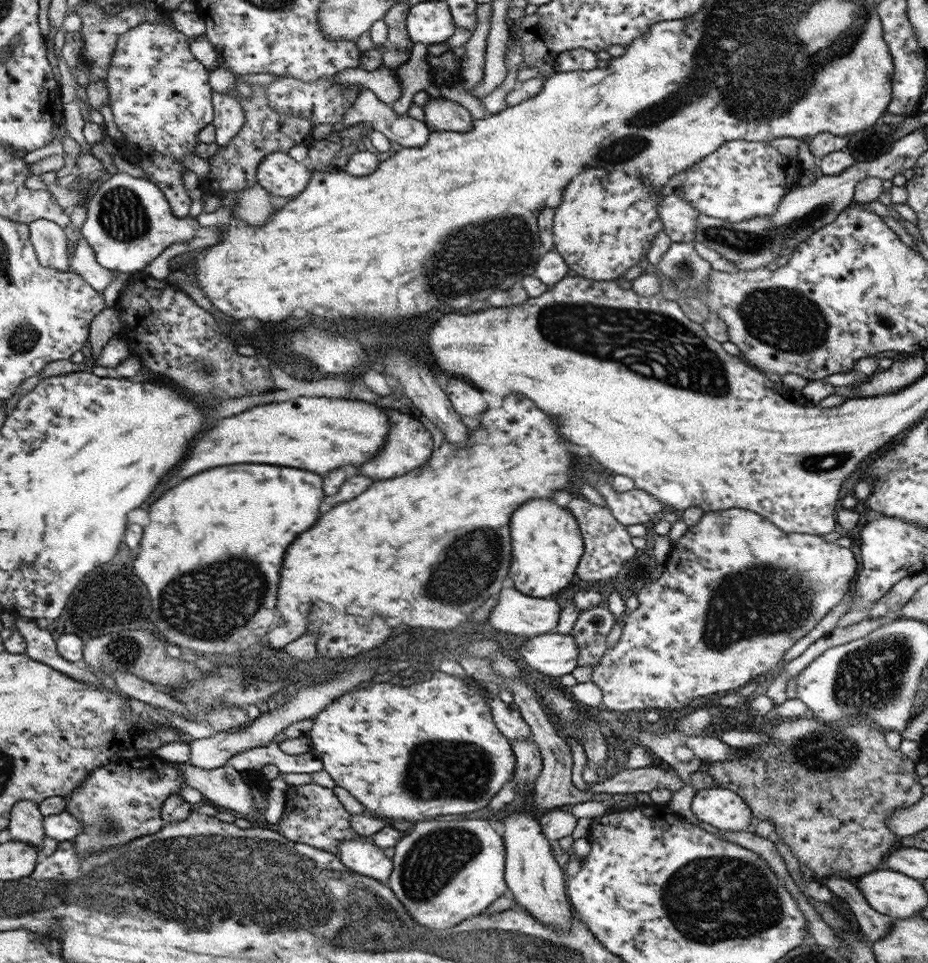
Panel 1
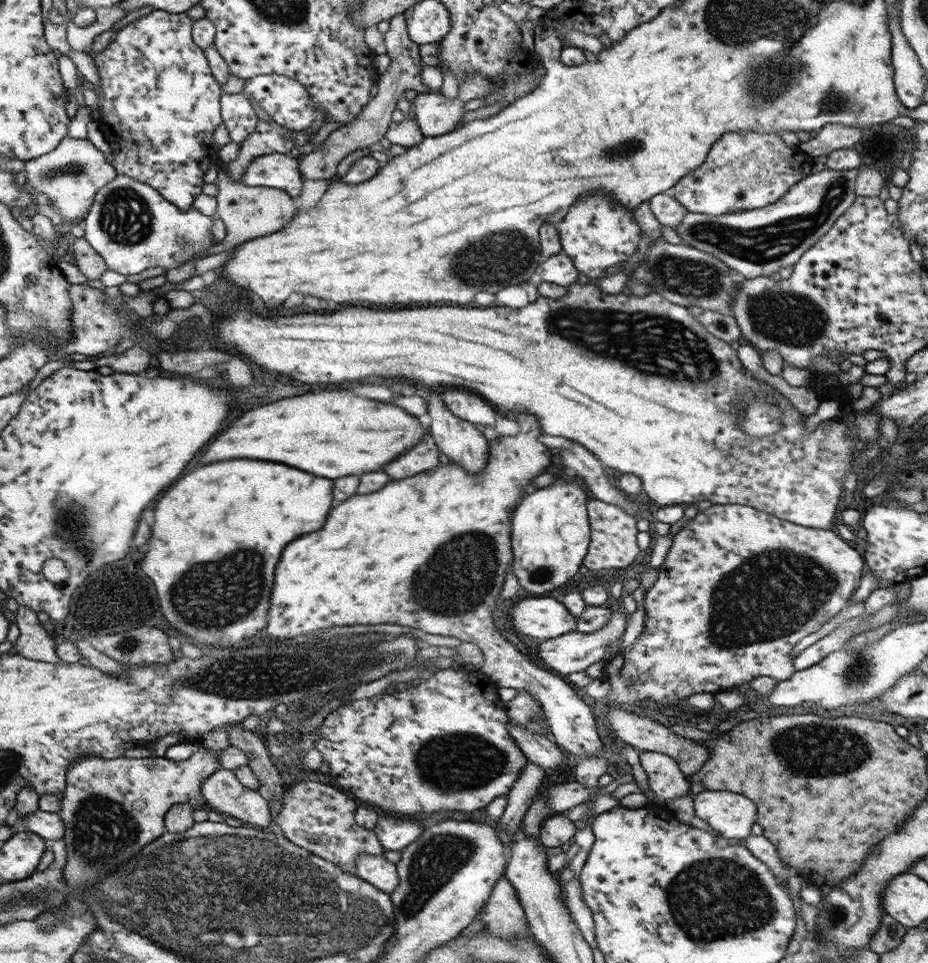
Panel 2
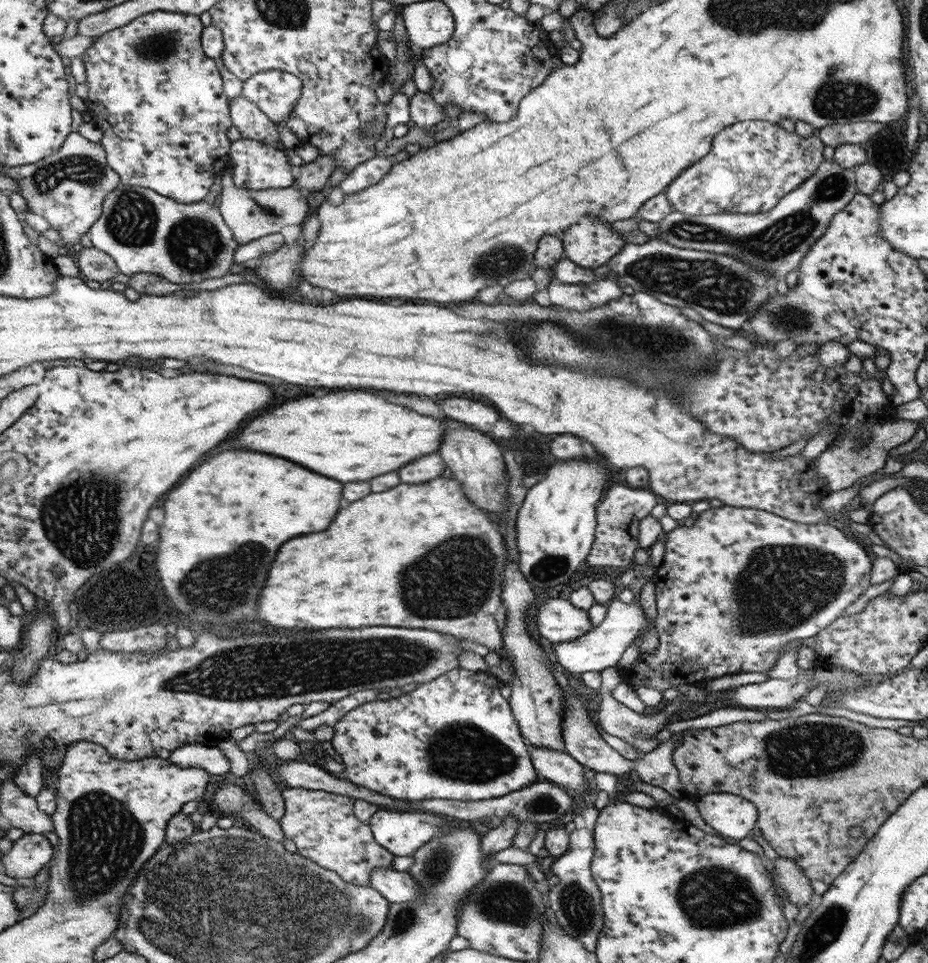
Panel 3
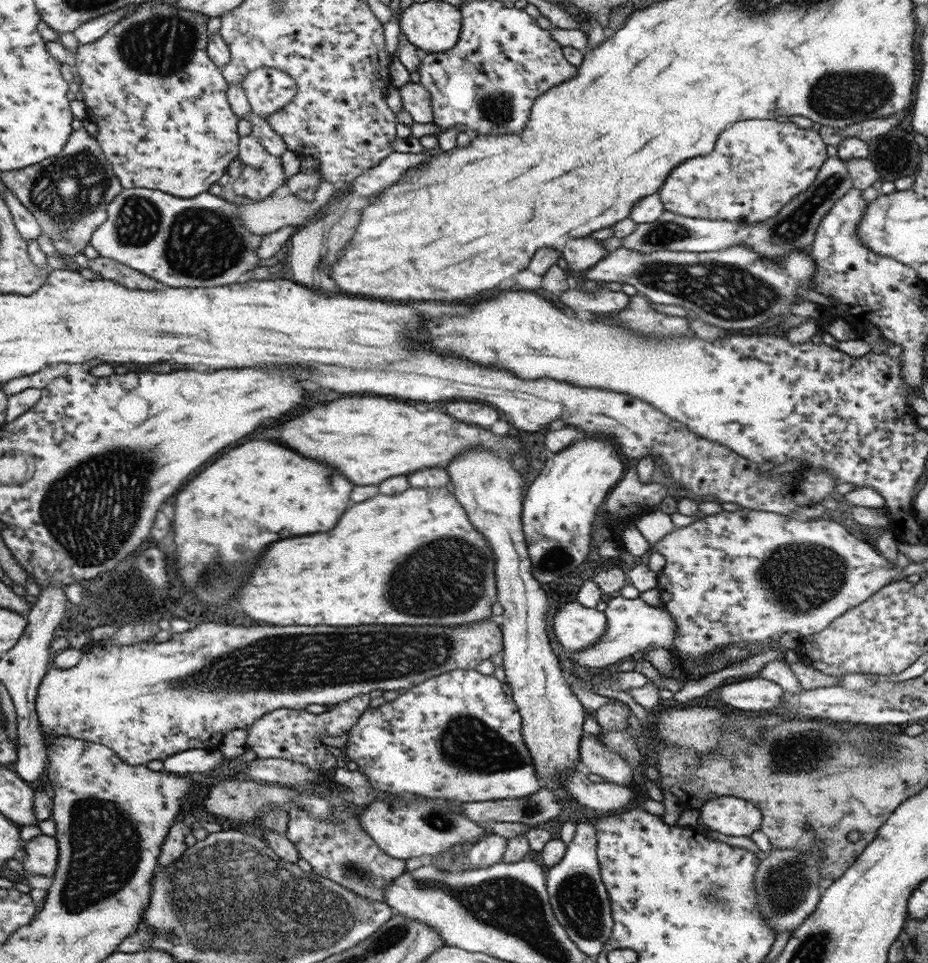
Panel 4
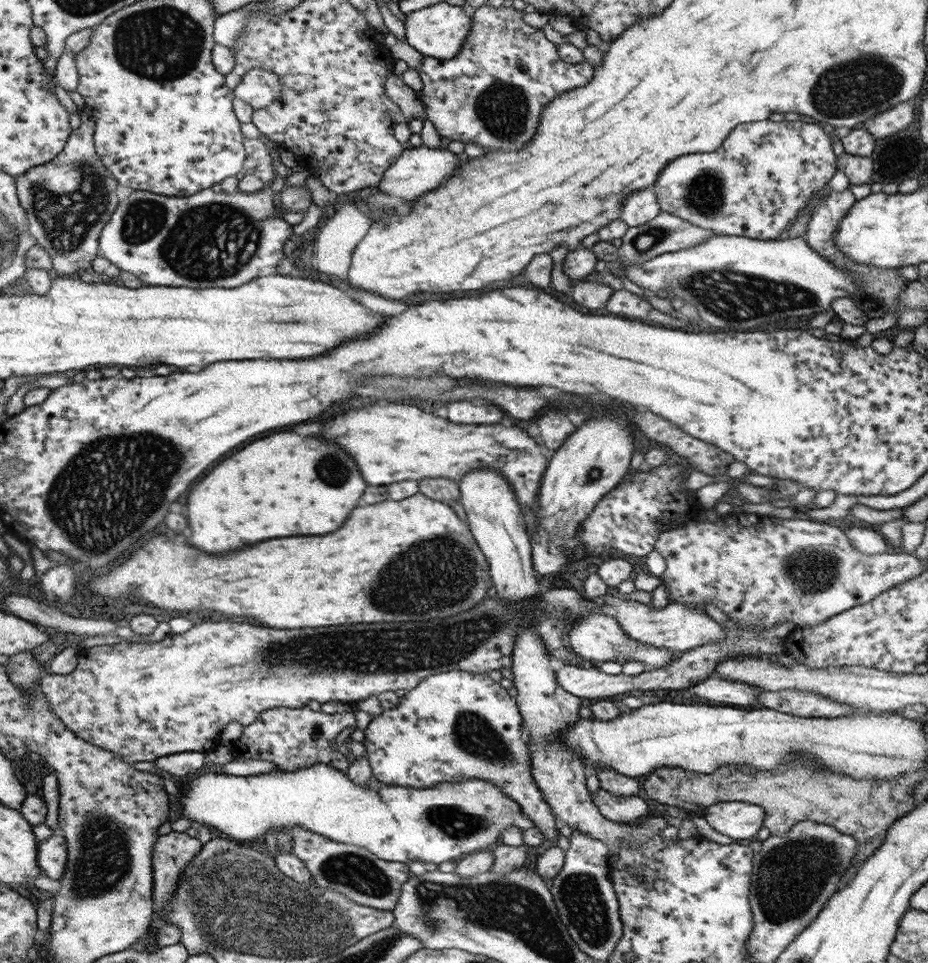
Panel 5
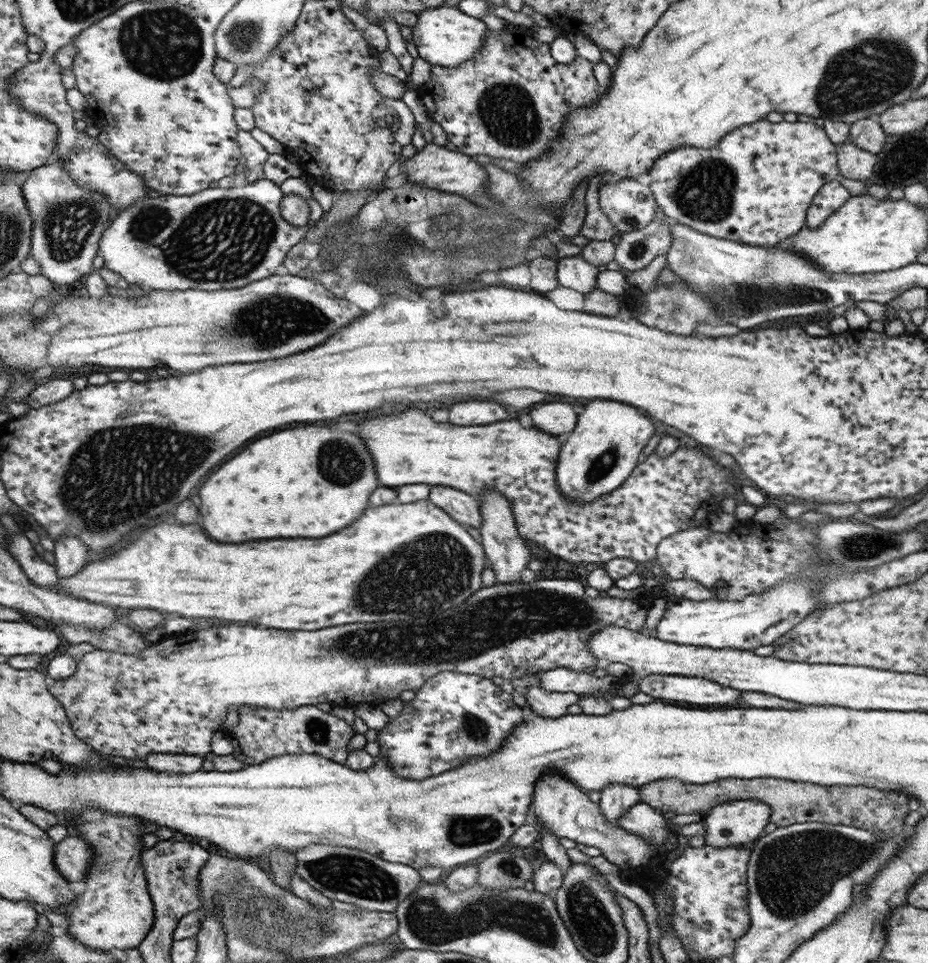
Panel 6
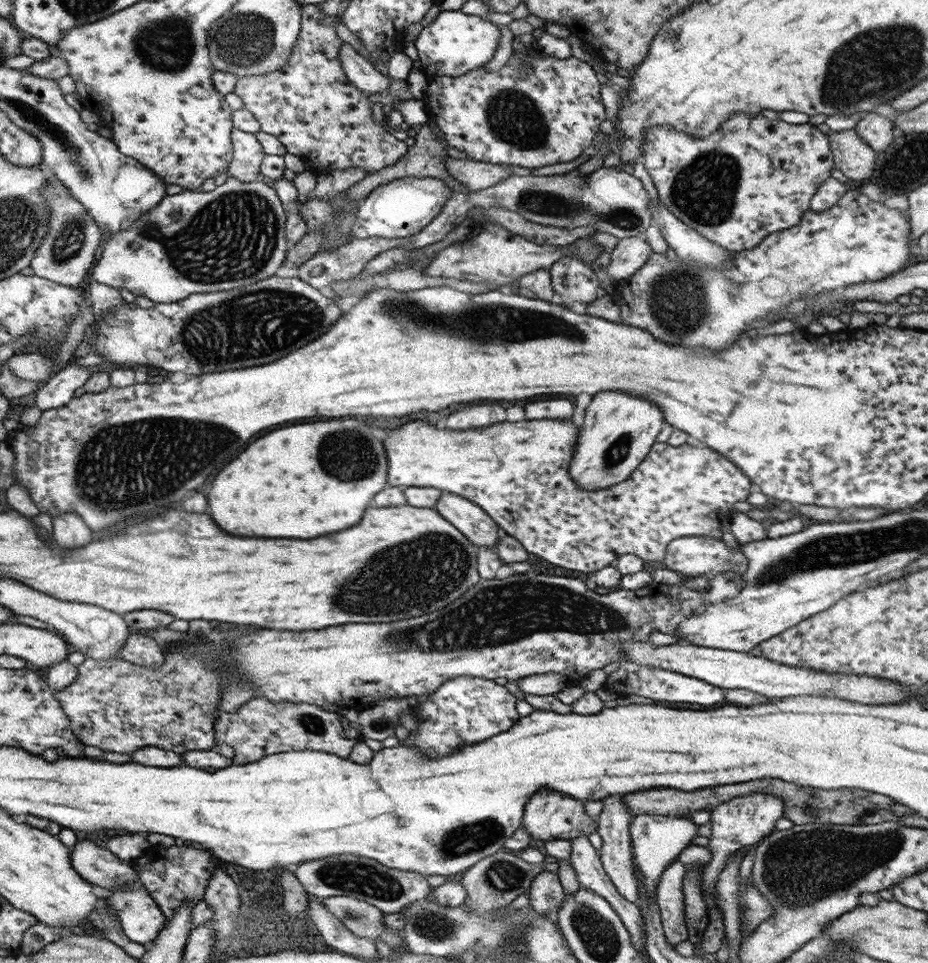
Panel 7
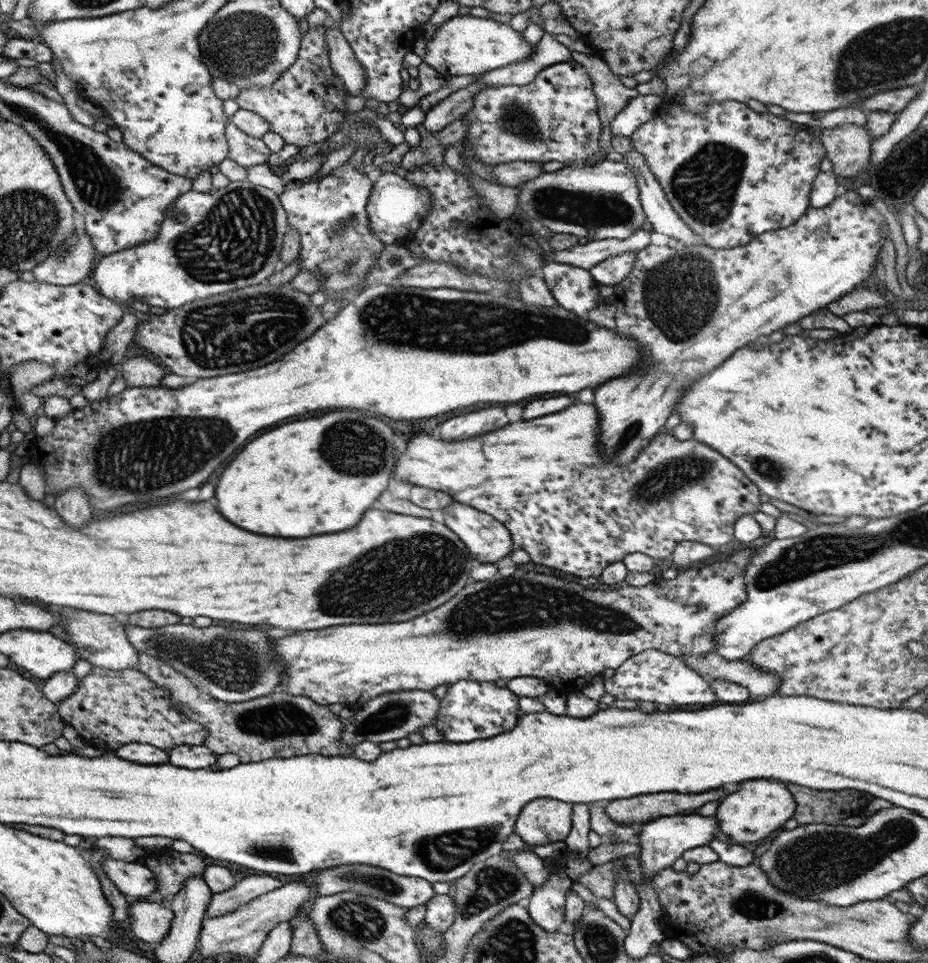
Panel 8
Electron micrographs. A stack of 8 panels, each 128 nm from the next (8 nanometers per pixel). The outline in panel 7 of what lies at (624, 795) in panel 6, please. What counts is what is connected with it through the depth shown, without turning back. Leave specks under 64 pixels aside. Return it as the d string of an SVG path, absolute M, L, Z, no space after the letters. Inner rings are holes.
M610 795L602 801L604 808L597 822L597 832L603 840L599 850L600 861L618 892L622 893L622 897L630 902L638 903L638 881L636 881L636 874L634 874L633 848L630 836L630 822L633 821L634 816L630 815L630 807L624 803L624 795Z

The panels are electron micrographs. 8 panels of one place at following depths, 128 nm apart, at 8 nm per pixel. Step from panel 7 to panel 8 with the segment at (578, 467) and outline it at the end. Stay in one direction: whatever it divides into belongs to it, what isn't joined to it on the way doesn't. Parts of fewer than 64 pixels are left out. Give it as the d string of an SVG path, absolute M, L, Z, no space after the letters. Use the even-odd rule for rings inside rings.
M845 190L828 206L809 207L792 226L760 234L744 246L716 249L703 243L686 250L681 244L675 248L649 244L639 250L632 272L624 282L613 285L614 294L609 303L616 307L618 334L626 334L628 330L628 336L638 338L648 350L650 364L646 366L646 374L630 376L626 380L610 380L610 384L602 384L594 394L600 434L598 444L604 462L614 462L618 466L634 462L670 418L678 398L682 398L684 384L710 372L712 366L720 366L730 354L734 354L734 350L826 308L861 286L864 280L872 278L880 246L884 244L881 234L884 220L870 201L854 190Z

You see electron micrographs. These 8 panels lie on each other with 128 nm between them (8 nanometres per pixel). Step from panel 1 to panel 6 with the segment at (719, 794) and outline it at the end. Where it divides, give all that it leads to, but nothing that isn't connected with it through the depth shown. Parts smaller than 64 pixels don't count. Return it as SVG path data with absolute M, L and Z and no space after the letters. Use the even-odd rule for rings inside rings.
M760 800L728 801L710 809L708 815L704 816L704 824L707 829L705 833L705 844L714 847L726 848L748 844L758 840L771 821L772 808L760 802Z

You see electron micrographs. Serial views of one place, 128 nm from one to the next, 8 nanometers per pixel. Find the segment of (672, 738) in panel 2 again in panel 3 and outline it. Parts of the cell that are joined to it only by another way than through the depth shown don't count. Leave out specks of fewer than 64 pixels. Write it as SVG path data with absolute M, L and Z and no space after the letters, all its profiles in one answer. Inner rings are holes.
M614 669L604 670L602 684L598 692L601 694L602 701L600 702L600 707L598 712L595 714L595 722L600 730L604 730L612 736L618 736L628 742L635 749L641 752L647 753L652 752L657 746L662 746L660 740L658 739L658 732L664 730L664 722L662 722L662 716L656 716L654 718L654 713L648 713L646 715L638 714L634 712L634 709L624 706L621 702L618 702L616 698L612 696L612 689L622 682L620 675L616 673Z

